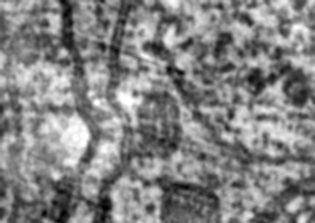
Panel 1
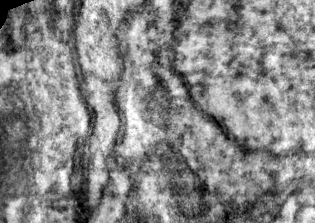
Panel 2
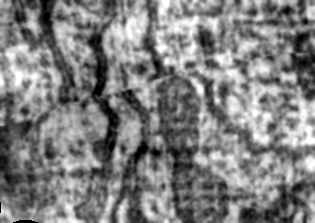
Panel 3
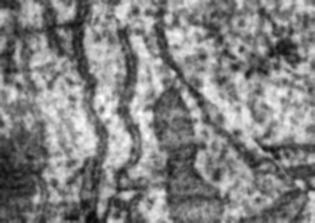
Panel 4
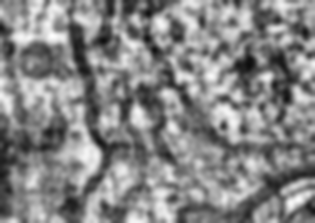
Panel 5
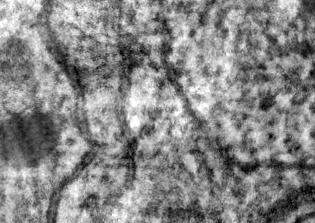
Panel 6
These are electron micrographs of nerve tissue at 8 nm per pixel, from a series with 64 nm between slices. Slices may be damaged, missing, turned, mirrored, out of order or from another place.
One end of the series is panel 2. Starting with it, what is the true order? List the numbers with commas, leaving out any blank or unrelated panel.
2, 4, 3, 1, 5, 6

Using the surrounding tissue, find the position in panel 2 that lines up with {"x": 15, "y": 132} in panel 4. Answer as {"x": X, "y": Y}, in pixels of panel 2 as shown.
{"x": 6, "y": 112}

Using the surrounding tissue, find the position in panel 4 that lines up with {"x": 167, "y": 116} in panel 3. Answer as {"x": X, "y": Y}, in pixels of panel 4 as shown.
{"x": 161, "y": 132}

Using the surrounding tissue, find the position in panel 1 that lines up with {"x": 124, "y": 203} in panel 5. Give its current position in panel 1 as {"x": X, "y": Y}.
{"x": 111, "y": 188}

